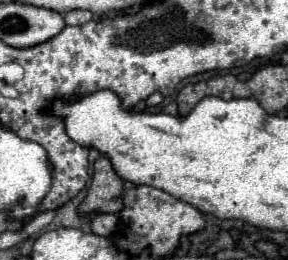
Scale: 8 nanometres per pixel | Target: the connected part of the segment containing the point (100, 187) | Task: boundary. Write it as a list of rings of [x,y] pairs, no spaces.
[[[98,157],[94,163],[94,177],[86,199],[78,207],[78,215],[88,213],[118,213],[122,209],[122,179],[114,173],[108,157]]]

